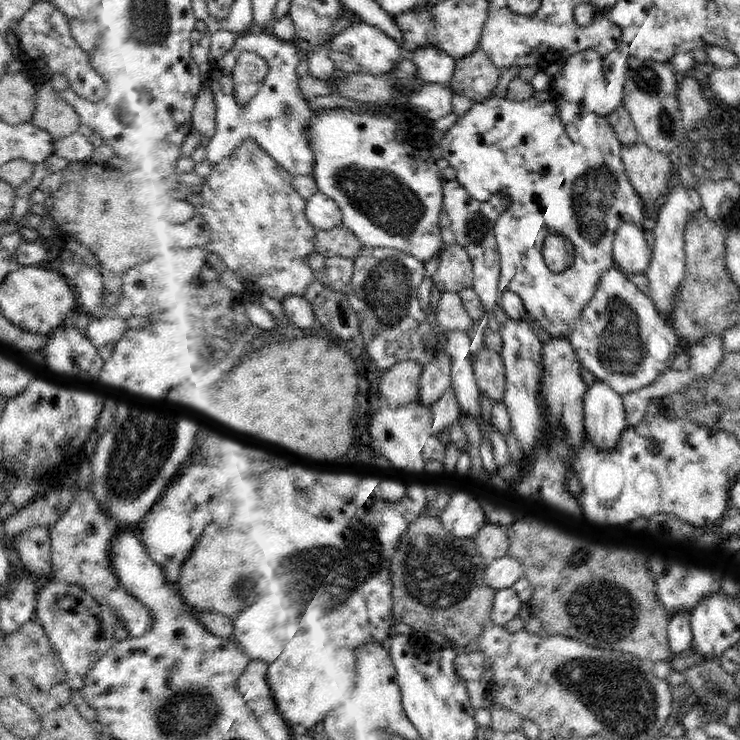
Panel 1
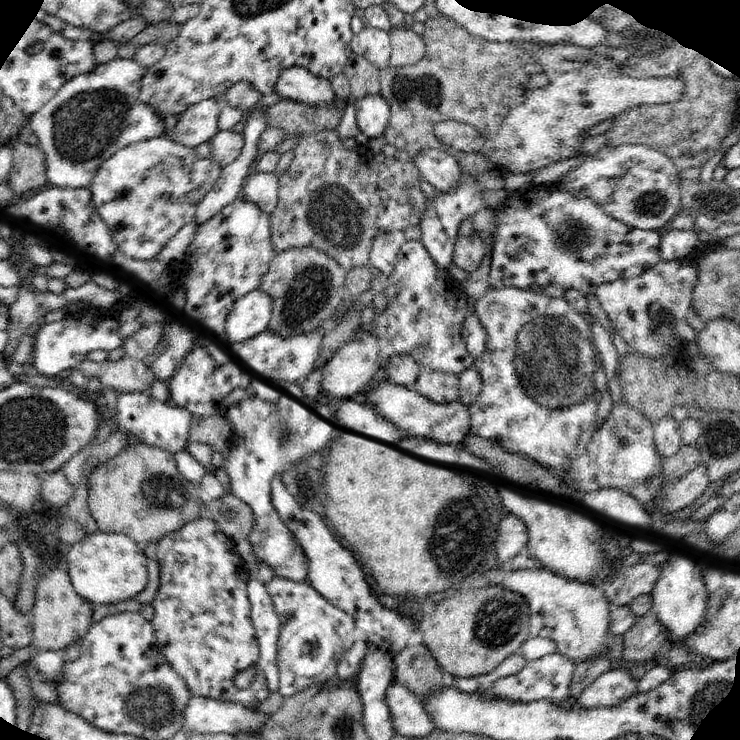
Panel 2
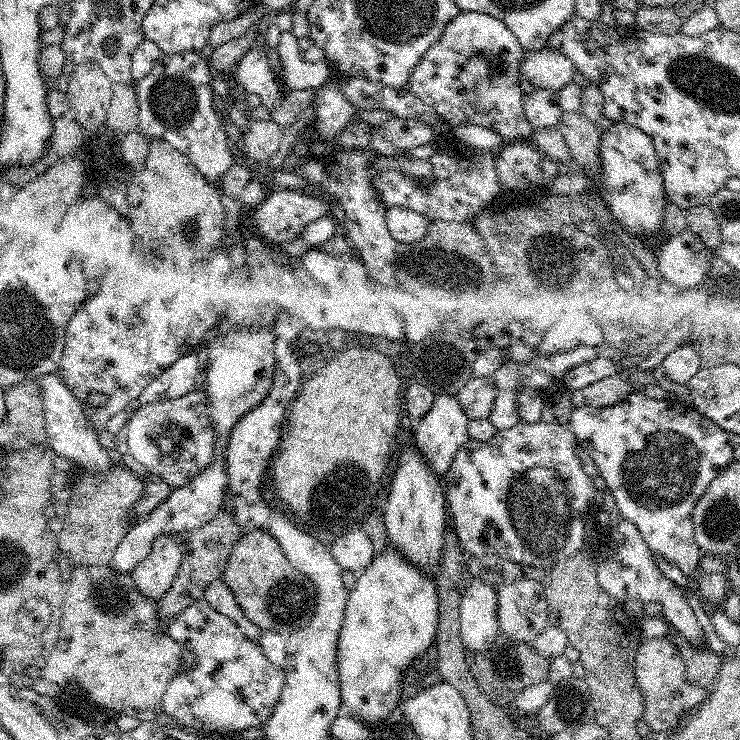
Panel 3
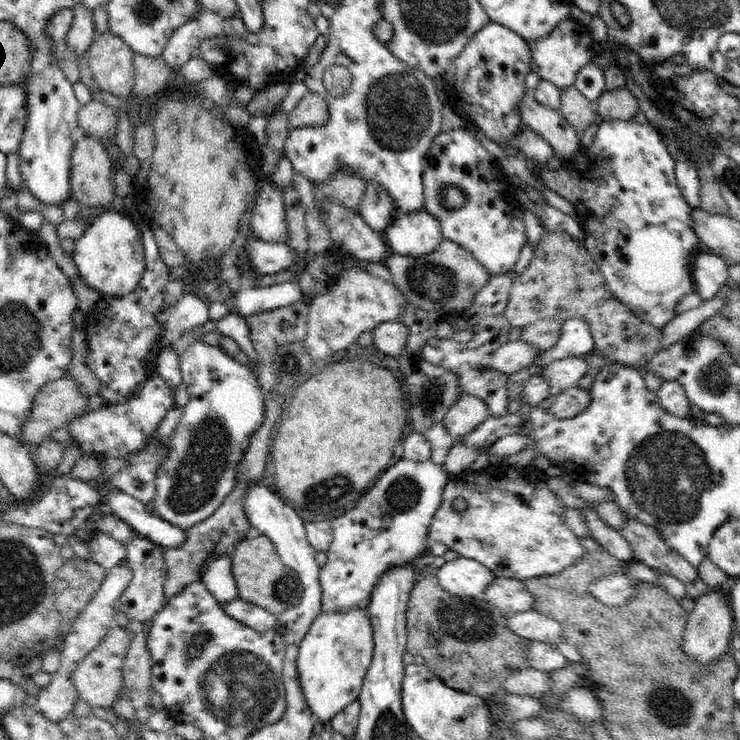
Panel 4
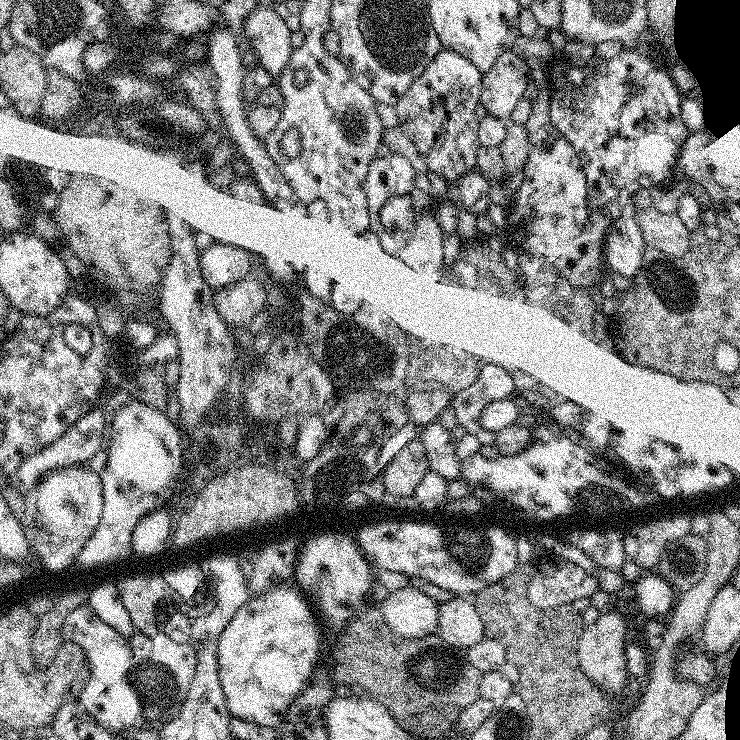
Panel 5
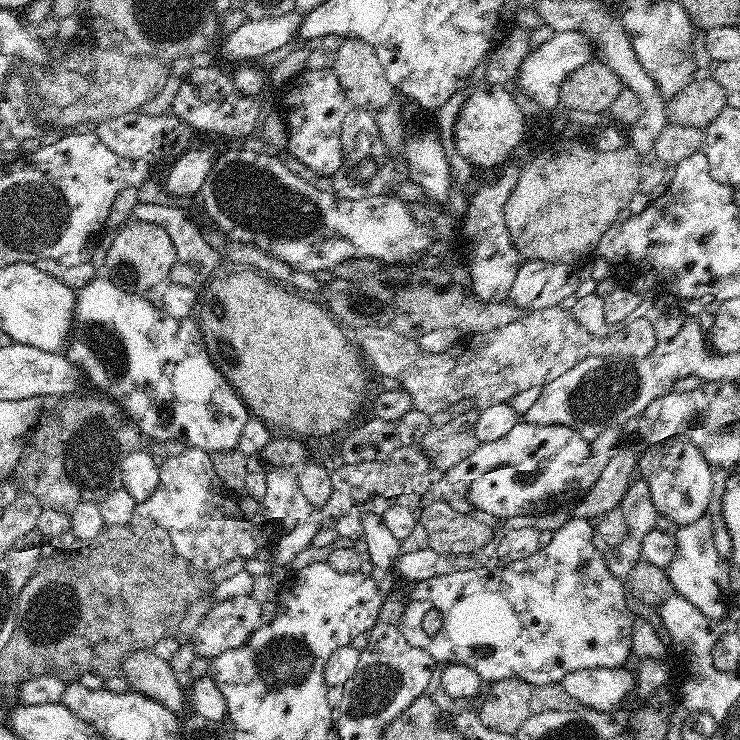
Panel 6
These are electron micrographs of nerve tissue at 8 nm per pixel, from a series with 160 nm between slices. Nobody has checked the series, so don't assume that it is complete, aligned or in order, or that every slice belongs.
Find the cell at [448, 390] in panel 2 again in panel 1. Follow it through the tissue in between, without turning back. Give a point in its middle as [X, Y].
[403, 383]

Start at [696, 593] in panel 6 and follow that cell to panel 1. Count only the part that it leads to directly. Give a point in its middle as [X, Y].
[457, 26]

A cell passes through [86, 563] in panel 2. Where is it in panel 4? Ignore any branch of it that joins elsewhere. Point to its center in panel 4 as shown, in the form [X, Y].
[110, 253]

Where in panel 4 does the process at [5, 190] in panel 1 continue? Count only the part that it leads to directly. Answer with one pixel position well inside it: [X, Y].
[91, 175]

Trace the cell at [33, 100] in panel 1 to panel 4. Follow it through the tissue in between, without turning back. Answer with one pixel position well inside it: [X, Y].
[111, 61]

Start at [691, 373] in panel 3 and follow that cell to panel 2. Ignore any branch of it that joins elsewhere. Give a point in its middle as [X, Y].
[438, 169]

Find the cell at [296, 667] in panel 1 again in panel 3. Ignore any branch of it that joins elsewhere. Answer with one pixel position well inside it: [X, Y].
[393, 615]

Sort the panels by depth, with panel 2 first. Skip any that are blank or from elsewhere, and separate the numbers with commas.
2, 3, 5, 4, 6, 1

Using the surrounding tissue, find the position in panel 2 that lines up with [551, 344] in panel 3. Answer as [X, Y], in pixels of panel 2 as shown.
[399, 278]

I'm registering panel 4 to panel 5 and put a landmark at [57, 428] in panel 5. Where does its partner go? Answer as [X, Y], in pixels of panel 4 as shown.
[135, 388]

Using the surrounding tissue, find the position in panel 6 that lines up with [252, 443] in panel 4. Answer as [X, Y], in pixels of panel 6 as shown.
[266, 250]

